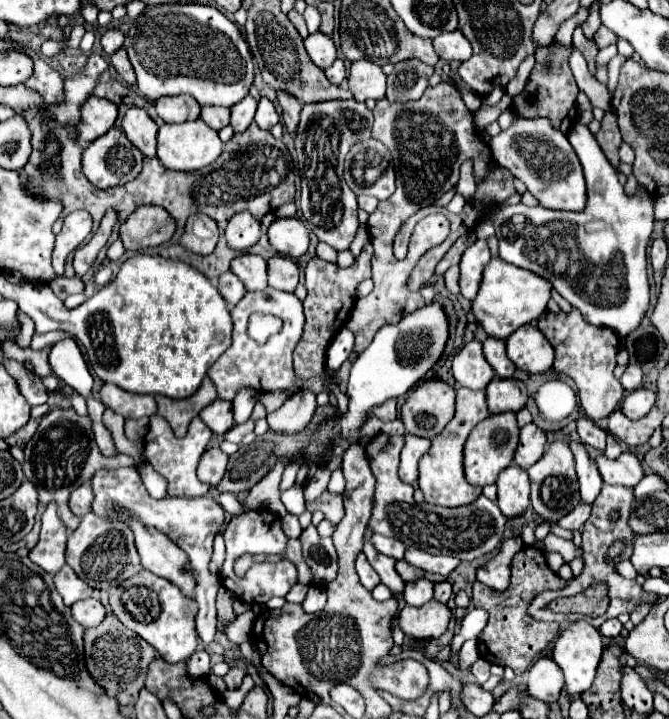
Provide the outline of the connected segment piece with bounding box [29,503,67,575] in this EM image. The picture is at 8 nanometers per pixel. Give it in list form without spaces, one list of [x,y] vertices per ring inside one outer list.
[[[51,503],[43,513],[41,537],[39,543],[29,551],[29,559],[47,573],[55,575],[65,565],[65,543],[67,529],[65,525],[61,525],[57,517],[57,507]]]

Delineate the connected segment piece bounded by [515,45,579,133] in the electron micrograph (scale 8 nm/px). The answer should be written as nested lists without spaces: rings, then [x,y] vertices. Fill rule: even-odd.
[[[555,45],[555,47],[541,47],[537,49],[535,53],[535,69],[525,85],[525,103],[523,107],[515,105],[515,111],[517,115],[523,115],[523,117],[549,117],[553,127],[559,127],[563,133],[569,131],[569,127],[577,121],[577,115],[575,115],[575,99],[577,99],[577,93],[579,93],[579,87],[575,83],[575,77],[567,65],[567,51],[563,49],[569,49],[571,47],[561,47],[561,45]],[[545,61],[551,61],[553,63],[553,69],[549,73],[541,73],[541,63]]]

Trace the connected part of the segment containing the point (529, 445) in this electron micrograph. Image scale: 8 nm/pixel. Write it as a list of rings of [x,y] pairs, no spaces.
[[[529,423],[521,429],[521,435],[519,435],[519,445],[517,445],[517,451],[515,451],[515,463],[523,469],[529,469],[545,451],[545,433],[535,425],[535,423]]]

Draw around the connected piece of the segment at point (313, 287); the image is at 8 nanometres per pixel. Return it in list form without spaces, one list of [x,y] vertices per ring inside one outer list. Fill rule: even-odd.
[[[365,243],[361,255],[355,259],[355,263],[347,269],[341,269],[337,263],[327,263],[319,257],[313,257],[305,267],[305,287],[307,297],[303,301],[305,305],[305,329],[301,335],[301,341],[297,343],[293,351],[293,367],[295,375],[301,381],[307,381],[311,377],[321,377],[325,371],[325,351],[331,339],[339,333],[339,329],[345,325],[353,303],[355,303],[355,287],[371,277],[371,243]]]

